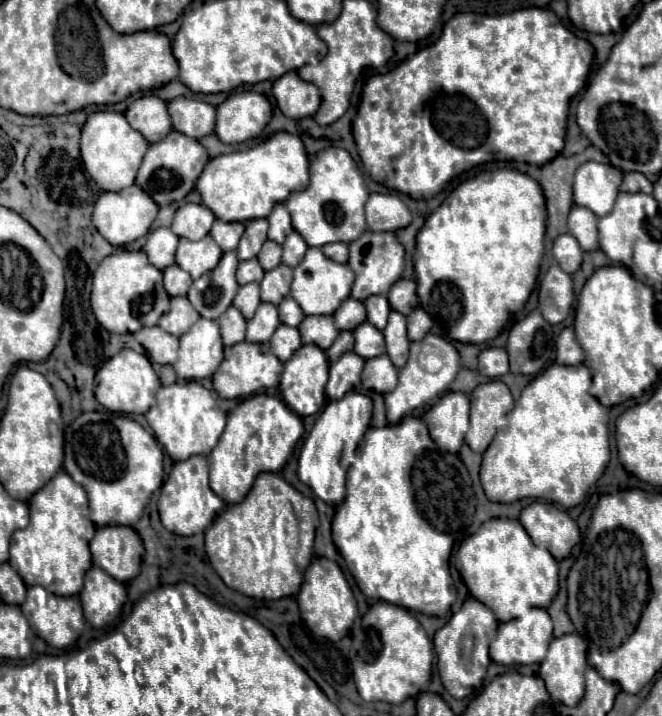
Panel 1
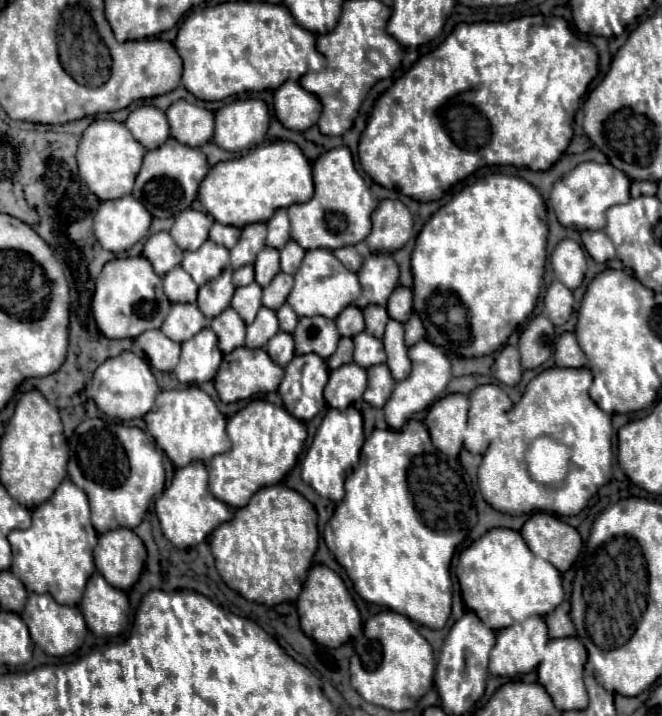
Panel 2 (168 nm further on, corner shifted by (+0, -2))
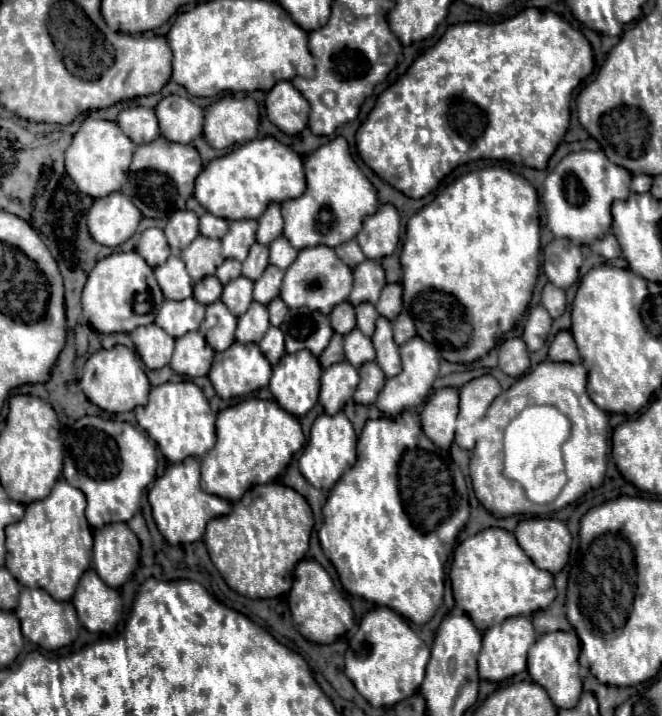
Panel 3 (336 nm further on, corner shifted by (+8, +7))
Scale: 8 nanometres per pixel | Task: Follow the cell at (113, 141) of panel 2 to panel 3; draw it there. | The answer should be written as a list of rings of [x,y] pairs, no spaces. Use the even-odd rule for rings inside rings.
[[[87,118],[83,120],[81,128],[73,136],[71,146],[65,152],[65,168],[69,178],[77,184],[81,192],[93,198],[101,198],[123,186],[133,150],[135,150],[135,144],[131,144],[131,140],[123,136],[123,130],[119,128],[119,124],[111,120]]]

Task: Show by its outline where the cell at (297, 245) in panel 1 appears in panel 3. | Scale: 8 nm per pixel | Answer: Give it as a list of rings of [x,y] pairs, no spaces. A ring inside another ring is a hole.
[[[279,236],[279,240],[275,240],[269,246],[269,264],[277,266],[281,270],[287,270],[287,266],[295,260],[295,256],[297,256],[297,250],[291,248],[291,244],[285,236]]]

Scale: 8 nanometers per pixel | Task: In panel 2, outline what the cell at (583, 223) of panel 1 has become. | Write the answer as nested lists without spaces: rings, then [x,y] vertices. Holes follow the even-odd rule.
[[[595,231],[595,233],[581,233],[583,245],[587,253],[597,261],[597,263],[607,263],[609,259],[615,259],[615,245],[607,237],[605,231]]]

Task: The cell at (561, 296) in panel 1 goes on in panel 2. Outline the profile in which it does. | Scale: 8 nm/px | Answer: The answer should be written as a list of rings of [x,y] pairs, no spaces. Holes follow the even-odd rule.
[[[553,281],[545,293],[545,315],[553,325],[563,325],[573,313],[573,293],[559,281]]]

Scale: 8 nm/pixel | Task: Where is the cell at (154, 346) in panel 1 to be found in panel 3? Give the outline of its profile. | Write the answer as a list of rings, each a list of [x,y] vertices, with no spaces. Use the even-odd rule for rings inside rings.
[[[157,324],[135,328],[135,332],[131,332],[131,340],[147,368],[155,370],[169,364],[175,340],[167,336],[167,332],[163,332],[163,328]]]

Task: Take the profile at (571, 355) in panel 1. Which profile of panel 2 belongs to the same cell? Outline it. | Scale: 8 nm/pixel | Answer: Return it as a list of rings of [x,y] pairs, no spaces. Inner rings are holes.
[[[563,333],[555,343],[555,365],[557,367],[583,367],[585,353],[579,349],[579,343],[573,333]]]

